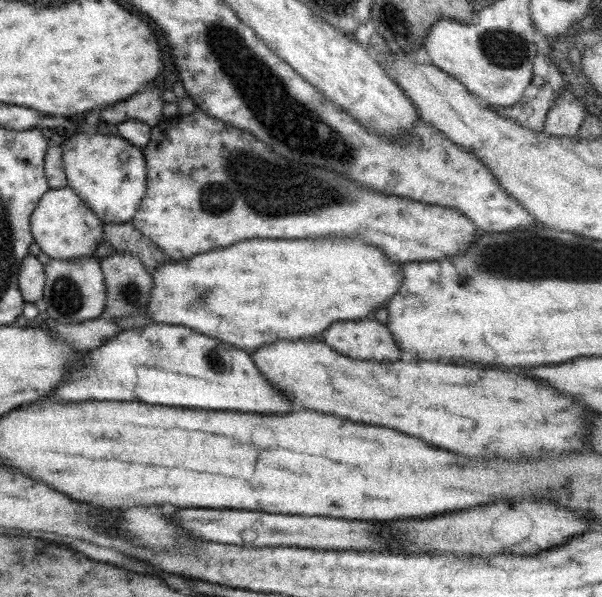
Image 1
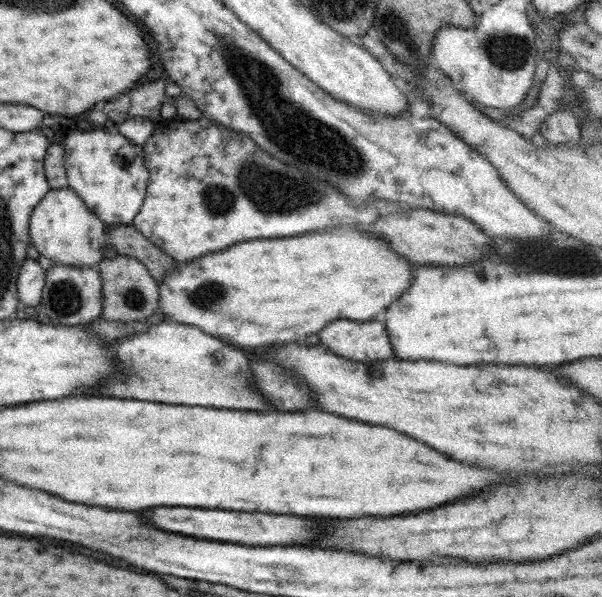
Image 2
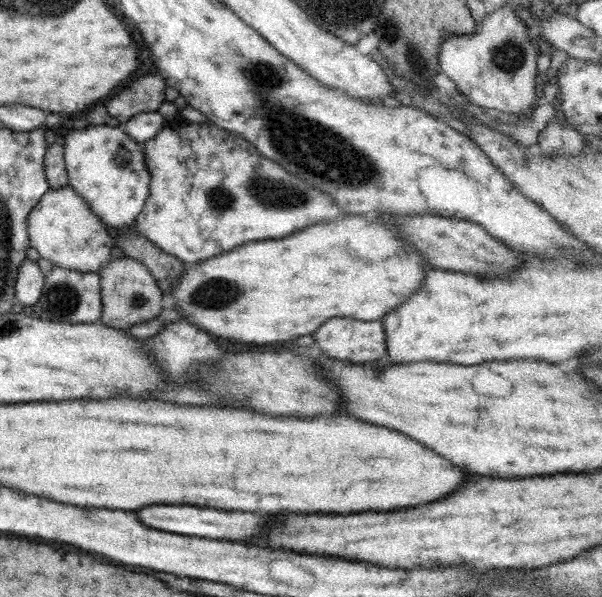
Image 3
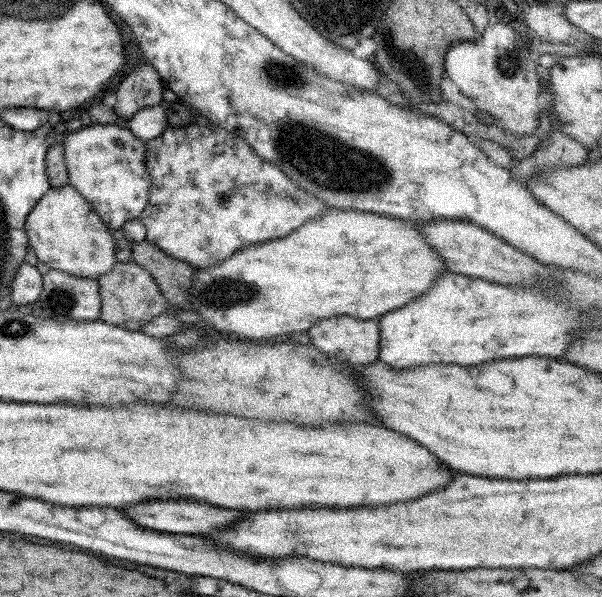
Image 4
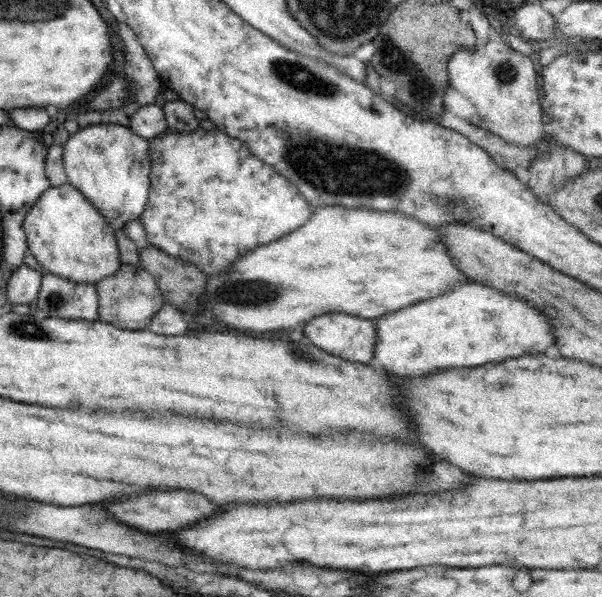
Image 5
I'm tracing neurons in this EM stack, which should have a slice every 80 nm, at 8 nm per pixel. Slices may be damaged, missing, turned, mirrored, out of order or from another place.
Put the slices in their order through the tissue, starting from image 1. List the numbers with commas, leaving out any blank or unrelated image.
1, 2, 3, 4, 5

